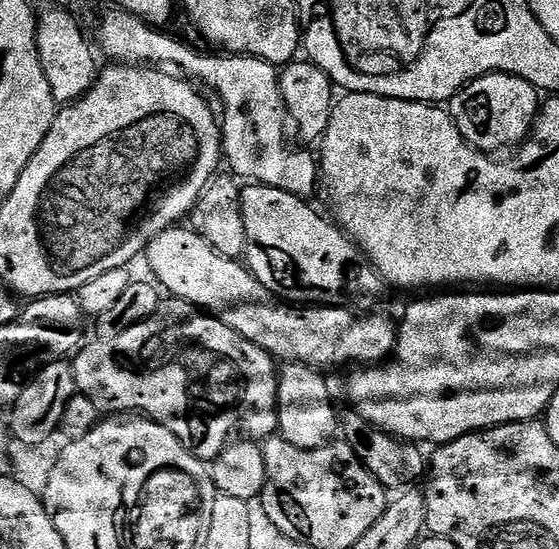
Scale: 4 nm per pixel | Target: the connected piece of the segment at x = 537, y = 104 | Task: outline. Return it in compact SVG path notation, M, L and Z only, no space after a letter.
M486 75L480 79L475 79L462 87L451 100L449 100L449 114L455 120L457 129L463 135L463 139L476 147L478 151L495 153L498 147L507 147L510 143L519 145L530 136L532 127L535 126L535 116L541 110L541 95L536 91L529 81L525 81L516 75Z

